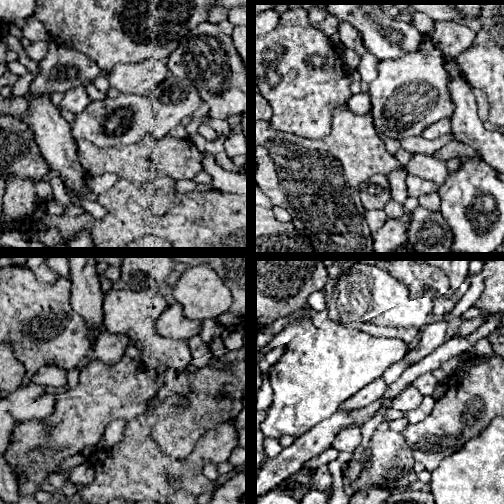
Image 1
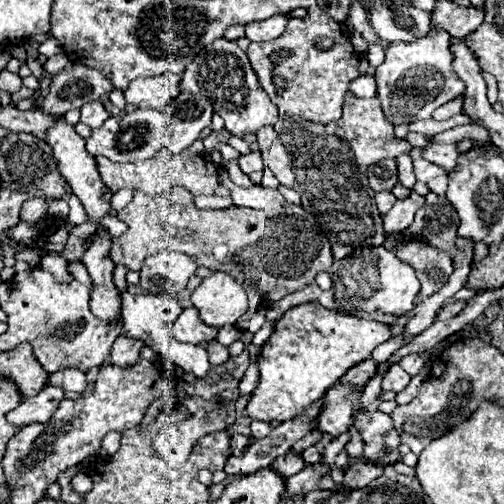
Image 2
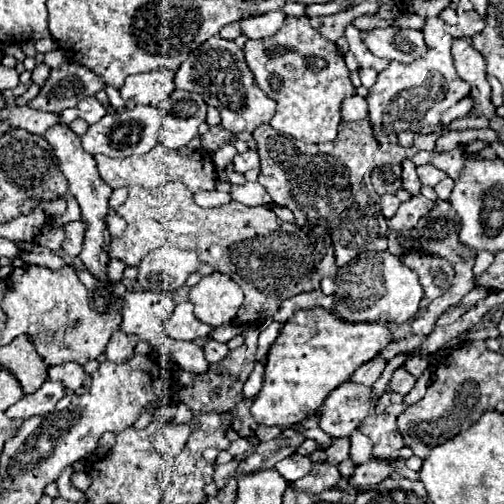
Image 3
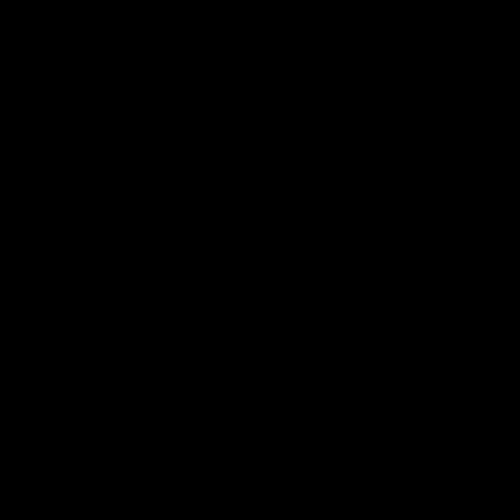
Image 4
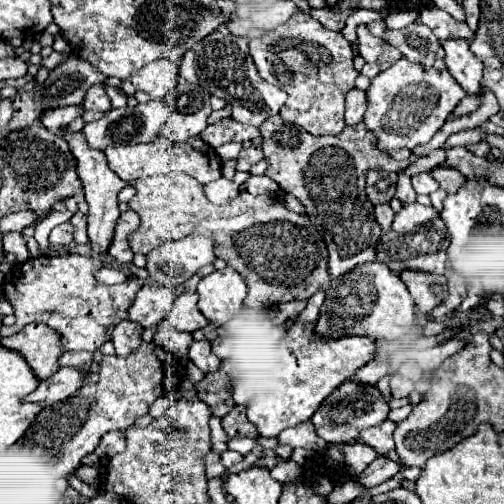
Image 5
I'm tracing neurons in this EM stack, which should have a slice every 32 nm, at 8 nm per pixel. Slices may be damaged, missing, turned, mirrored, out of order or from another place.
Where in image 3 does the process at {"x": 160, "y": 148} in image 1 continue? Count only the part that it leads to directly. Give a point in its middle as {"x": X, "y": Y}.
{"x": 153, "y": 169}

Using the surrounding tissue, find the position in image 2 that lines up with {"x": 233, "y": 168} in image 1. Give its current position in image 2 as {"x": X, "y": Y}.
{"x": 249, "y": 183}

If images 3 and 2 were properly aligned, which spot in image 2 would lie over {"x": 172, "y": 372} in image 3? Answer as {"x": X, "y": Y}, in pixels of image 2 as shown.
{"x": 177, "y": 375}

